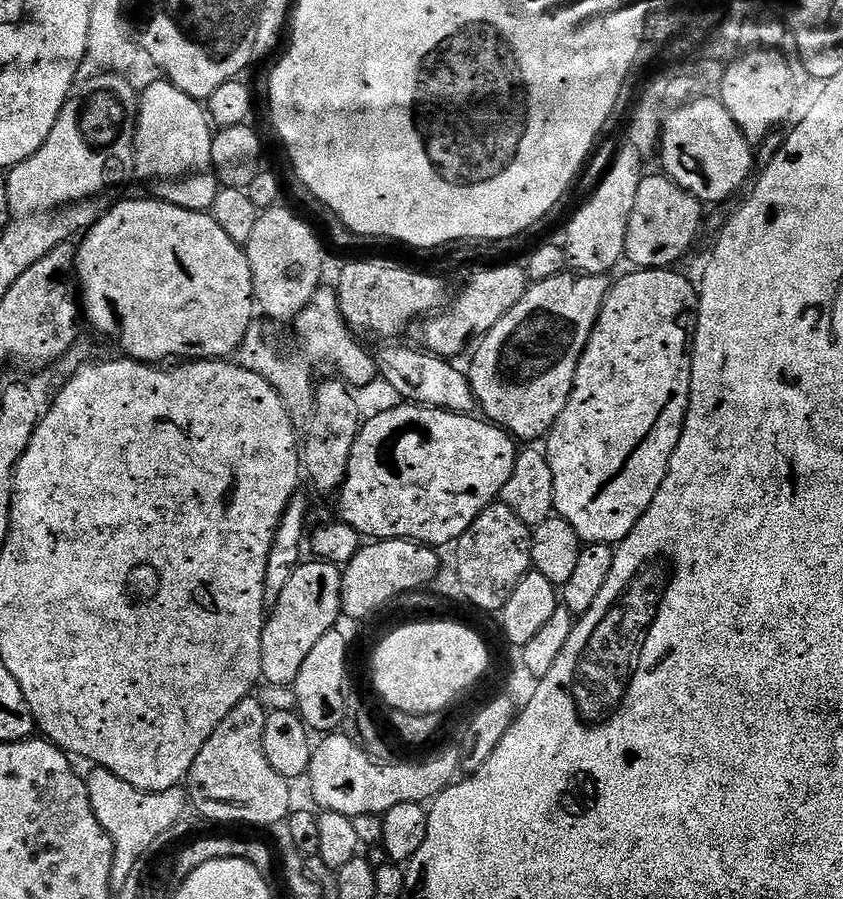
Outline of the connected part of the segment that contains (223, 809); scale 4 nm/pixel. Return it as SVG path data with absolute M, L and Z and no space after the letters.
M249 698L238 702L238 706L234 706L234 710L230 710L230 714L226 714L226 718L222 718L222 726L218 726L218 730L214 730L214 734L210 734L210 738L206 742L206 746L202 746L202 754L198 754L198 758L194 758L194 766L188 773L186 781L187 787L190 789L190 800L204 816L209 816L212 820L225 820L228 824L265 824L271 826L274 824L283 824L287 821L290 813L293 811L292 792L289 781L282 778L282 774L278 774L278 770L274 770L274 766L270 766L270 761L266 758L266 750L262 750L262 734L266 730L266 718L268 713L264 711L262 706L255 698Z

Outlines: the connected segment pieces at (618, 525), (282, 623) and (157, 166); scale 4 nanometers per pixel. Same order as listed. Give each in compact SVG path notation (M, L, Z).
M671 267L666 268L636 268L628 270L620 281L613 283L608 289L608 297L604 308L600 312L598 322L588 340L586 350L578 362L578 370L574 374L574 386L570 398L566 402L566 410L558 414L551 432L546 437L546 451L550 470L554 470L554 502L556 503L555 515L563 516L564 520L574 526L584 544L611 544L613 546L625 540L638 526L642 514L654 502L654 494L662 486L668 473L670 458L682 438L682 430L688 413L690 402L690 386L692 385L692 343L696 340L696 327L700 313L700 293L695 283L691 284L680 272L672 272Z
M319 558L302 562L286 576L276 606L267 613L262 630L261 677L267 683L286 687L293 685L302 669L302 662L309 657L322 636L335 629L342 620L344 610L344 573L341 565Z
M159 79L138 96L134 113L135 171L152 187L155 199L186 210L208 212L218 191L216 167L212 165L214 128L209 113L201 101L178 90L167 79Z

